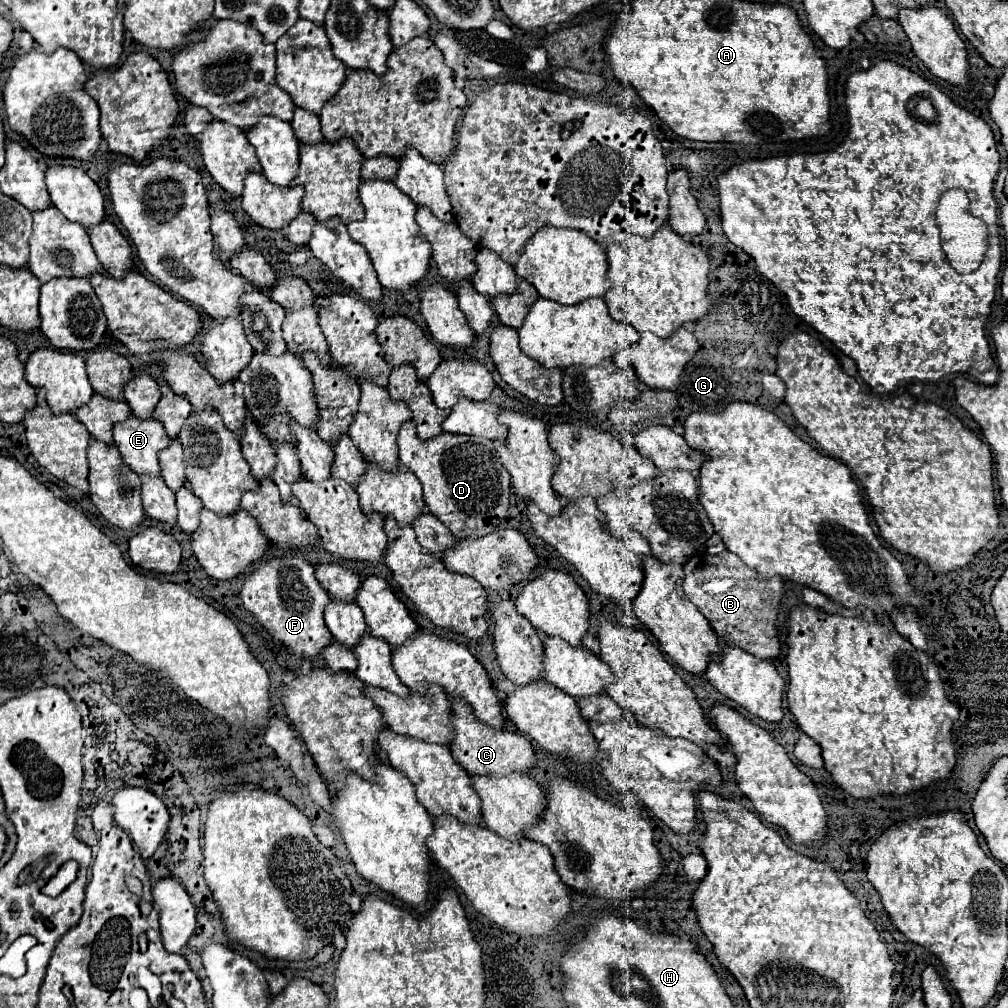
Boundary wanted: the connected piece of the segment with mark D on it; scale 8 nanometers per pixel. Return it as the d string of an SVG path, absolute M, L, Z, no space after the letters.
M412 422L402 424L398 434L400 464L412 472L422 488L424 502L456 538L486 536L500 526L510 504L510 474L496 456L488 438L458 436L444 432L434 440L420 440Z

